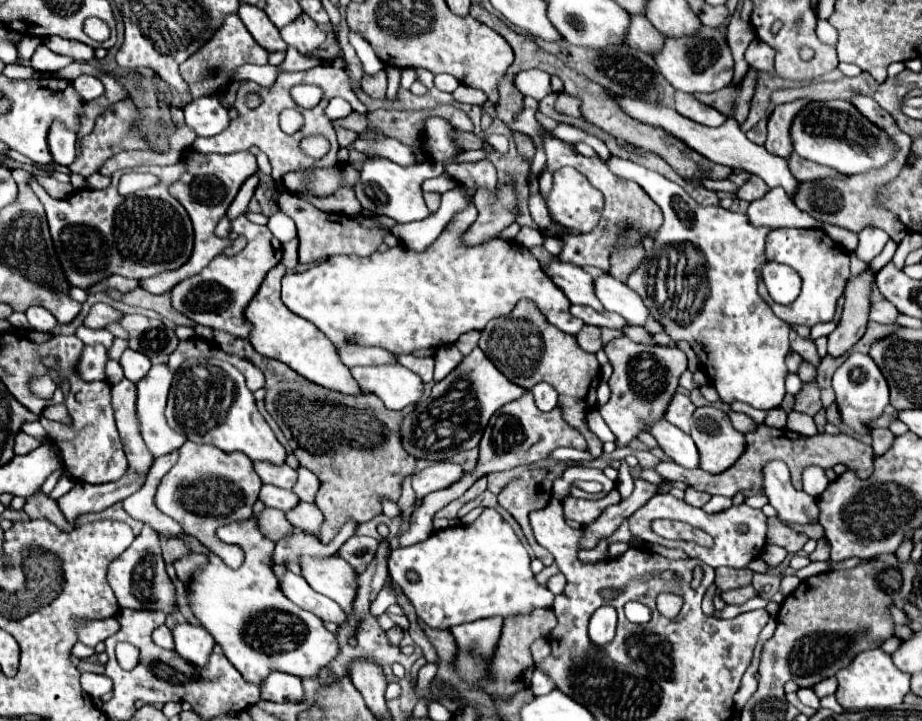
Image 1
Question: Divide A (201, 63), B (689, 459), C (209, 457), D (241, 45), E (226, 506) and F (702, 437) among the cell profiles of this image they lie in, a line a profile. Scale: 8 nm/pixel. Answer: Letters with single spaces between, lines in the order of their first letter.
A D
B
C E
F

